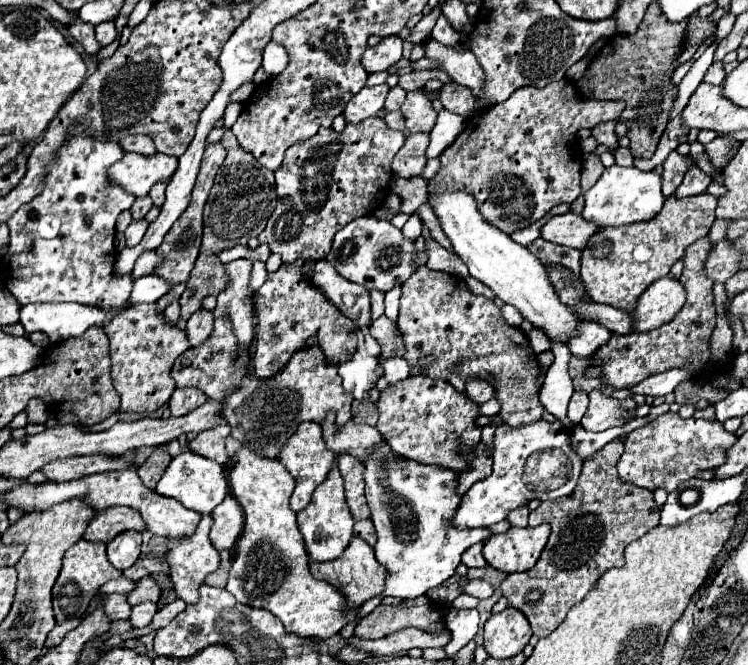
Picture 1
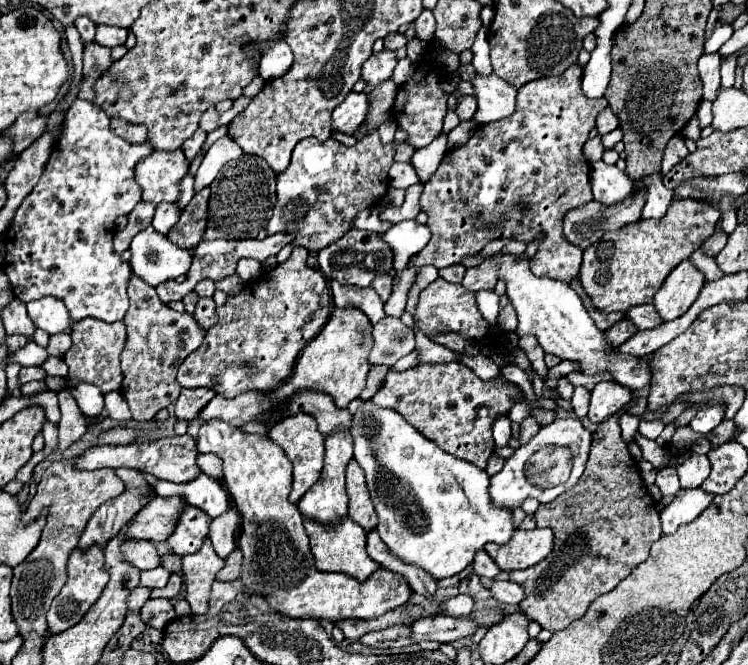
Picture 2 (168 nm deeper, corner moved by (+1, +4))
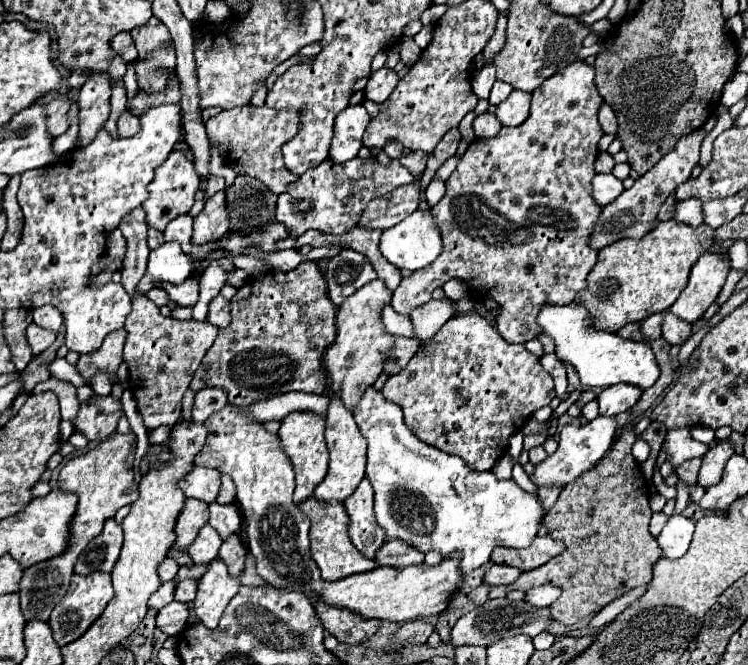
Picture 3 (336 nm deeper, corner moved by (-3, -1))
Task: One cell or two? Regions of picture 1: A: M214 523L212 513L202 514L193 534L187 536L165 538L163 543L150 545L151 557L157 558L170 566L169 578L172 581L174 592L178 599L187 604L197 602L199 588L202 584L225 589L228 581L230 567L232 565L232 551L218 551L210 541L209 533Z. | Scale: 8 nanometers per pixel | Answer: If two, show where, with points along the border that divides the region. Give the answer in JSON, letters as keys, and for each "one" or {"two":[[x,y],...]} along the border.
{"A":{"two":[[219,551],[219,564],[204,579],[205,583]]}}

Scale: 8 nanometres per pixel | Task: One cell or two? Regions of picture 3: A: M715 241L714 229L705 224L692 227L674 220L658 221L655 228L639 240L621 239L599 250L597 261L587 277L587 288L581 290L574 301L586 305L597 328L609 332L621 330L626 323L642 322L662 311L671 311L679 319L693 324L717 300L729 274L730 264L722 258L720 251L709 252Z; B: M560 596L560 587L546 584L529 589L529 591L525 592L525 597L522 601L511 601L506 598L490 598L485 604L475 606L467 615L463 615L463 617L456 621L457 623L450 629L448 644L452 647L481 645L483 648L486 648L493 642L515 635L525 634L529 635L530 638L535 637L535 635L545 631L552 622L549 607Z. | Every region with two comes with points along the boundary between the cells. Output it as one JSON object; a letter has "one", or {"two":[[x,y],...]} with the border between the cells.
{"A":{"two":[[708,252],[704,252],[692,264],[686,284],[678,297],[668,307],[668,310]]},"B":{"two":[[524,600],[533,606],[548,608]]}}

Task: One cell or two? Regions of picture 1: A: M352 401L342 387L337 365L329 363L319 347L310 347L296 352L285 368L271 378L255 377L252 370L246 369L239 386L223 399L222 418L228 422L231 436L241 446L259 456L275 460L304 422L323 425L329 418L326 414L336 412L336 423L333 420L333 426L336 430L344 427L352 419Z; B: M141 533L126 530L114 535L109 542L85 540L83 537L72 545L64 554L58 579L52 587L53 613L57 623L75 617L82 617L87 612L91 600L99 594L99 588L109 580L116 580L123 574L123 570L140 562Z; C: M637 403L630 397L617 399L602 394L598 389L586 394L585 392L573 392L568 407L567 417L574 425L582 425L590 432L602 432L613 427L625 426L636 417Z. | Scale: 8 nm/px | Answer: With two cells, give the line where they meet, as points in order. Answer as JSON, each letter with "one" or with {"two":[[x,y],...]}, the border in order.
{"A":"one","B":{"two":[[106,543],[107,559],[121,571]]},"C":{"two":[[588,394],[586,409],[578,422],[579,424]]}}

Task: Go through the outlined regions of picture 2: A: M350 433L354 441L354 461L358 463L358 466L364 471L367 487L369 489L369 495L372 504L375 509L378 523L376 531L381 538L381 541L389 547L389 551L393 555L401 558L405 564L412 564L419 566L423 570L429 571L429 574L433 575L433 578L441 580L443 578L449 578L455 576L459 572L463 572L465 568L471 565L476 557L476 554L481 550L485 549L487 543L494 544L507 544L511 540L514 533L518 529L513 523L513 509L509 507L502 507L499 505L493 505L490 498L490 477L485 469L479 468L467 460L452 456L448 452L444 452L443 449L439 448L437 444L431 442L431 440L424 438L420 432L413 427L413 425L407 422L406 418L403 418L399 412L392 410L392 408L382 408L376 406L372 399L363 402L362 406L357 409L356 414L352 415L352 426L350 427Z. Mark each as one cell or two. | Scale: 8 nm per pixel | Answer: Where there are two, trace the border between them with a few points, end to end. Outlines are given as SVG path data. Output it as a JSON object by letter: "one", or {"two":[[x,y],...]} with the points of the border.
{"A":"one"}

